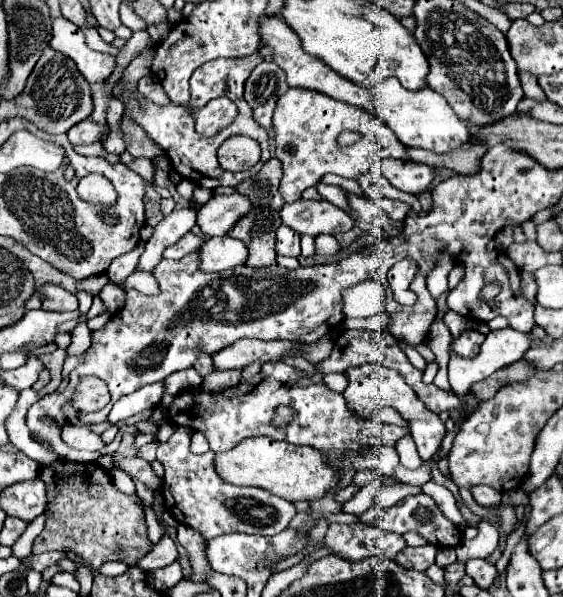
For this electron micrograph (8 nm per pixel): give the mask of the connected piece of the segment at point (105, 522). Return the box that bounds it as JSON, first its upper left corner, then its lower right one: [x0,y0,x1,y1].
[32,459,152,569]

